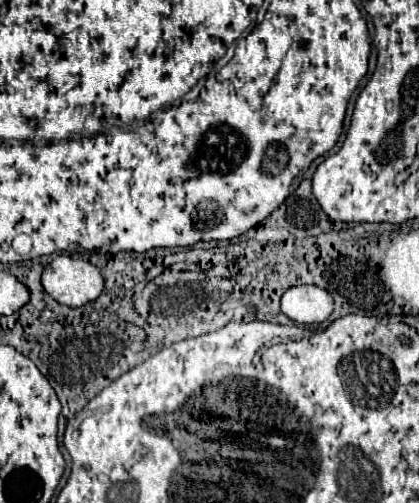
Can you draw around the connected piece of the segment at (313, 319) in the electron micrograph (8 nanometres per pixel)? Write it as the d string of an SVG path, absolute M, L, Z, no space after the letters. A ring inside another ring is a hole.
M295 286L283 294L281 310L297 324L321 324L333 312L333 298L319 286Z

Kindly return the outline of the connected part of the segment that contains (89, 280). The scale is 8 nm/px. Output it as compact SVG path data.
M65 254L45 266L41 276L45 292L59 304L79 308L97 300L105 290L105 280L97 266Z

